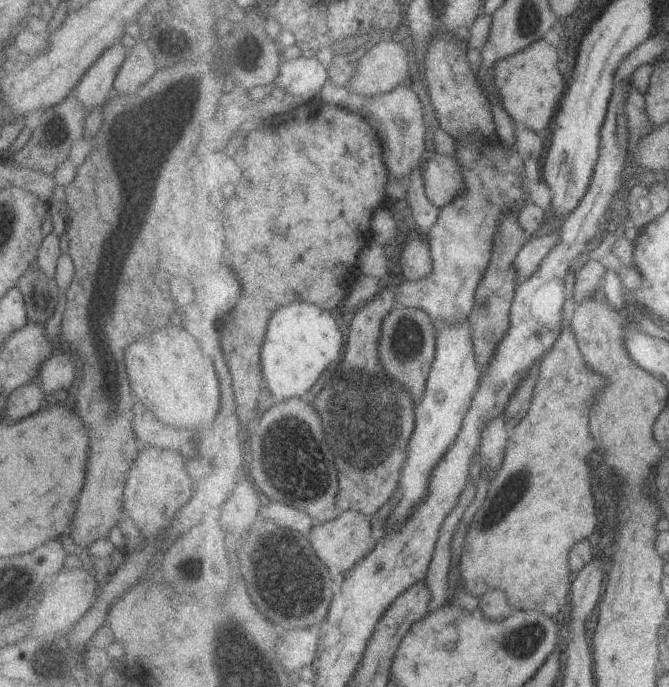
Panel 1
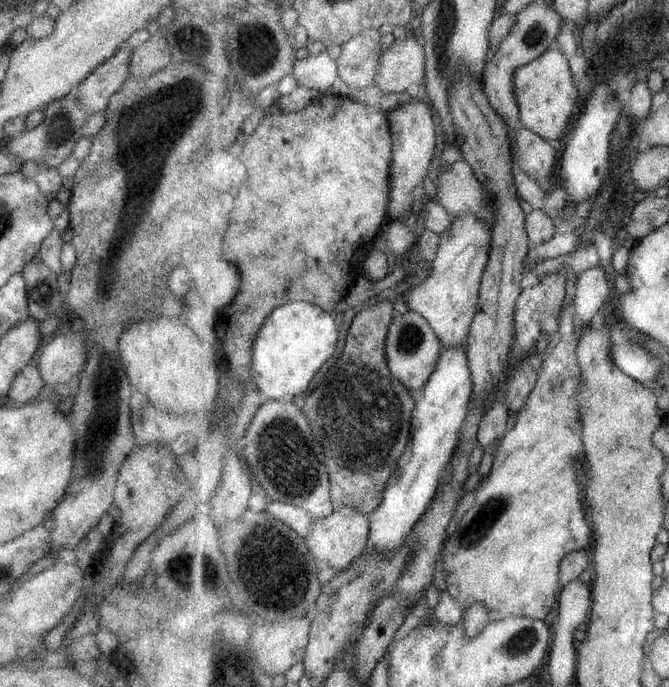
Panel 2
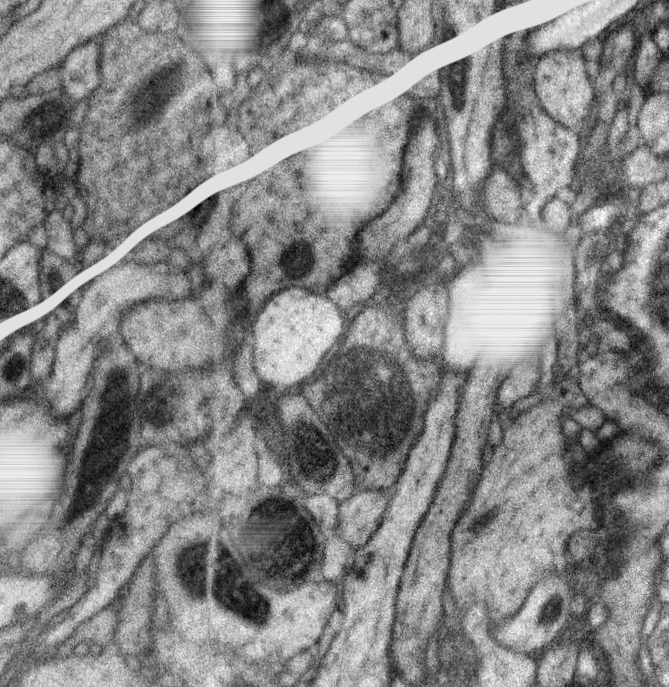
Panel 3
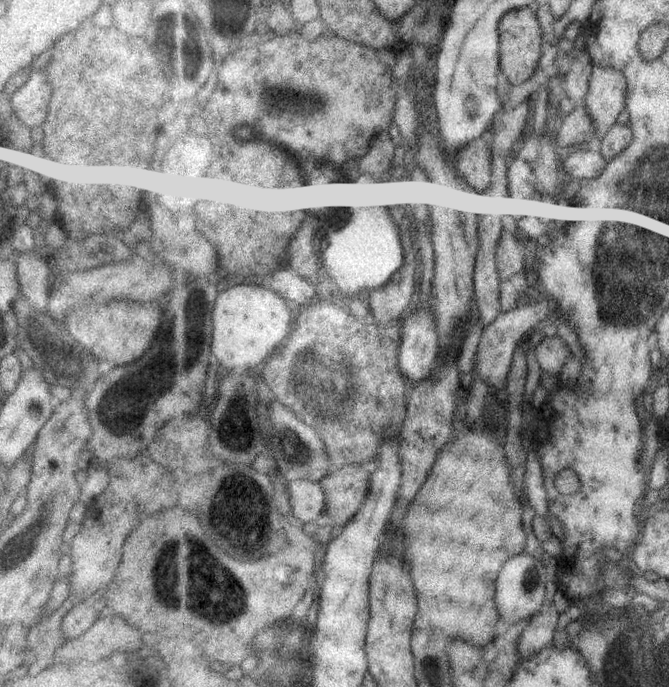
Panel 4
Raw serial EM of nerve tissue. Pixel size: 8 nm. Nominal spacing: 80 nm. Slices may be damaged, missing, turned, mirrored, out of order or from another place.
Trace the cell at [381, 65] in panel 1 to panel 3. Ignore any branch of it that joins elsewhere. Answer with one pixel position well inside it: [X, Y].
[416, 28]

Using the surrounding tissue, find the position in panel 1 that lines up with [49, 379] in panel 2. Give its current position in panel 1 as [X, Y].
[51, 390]

